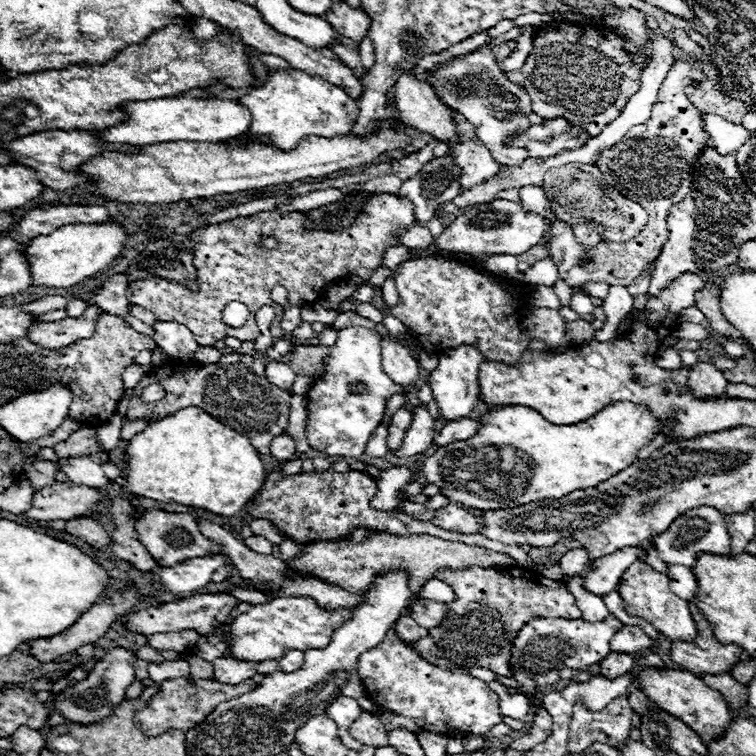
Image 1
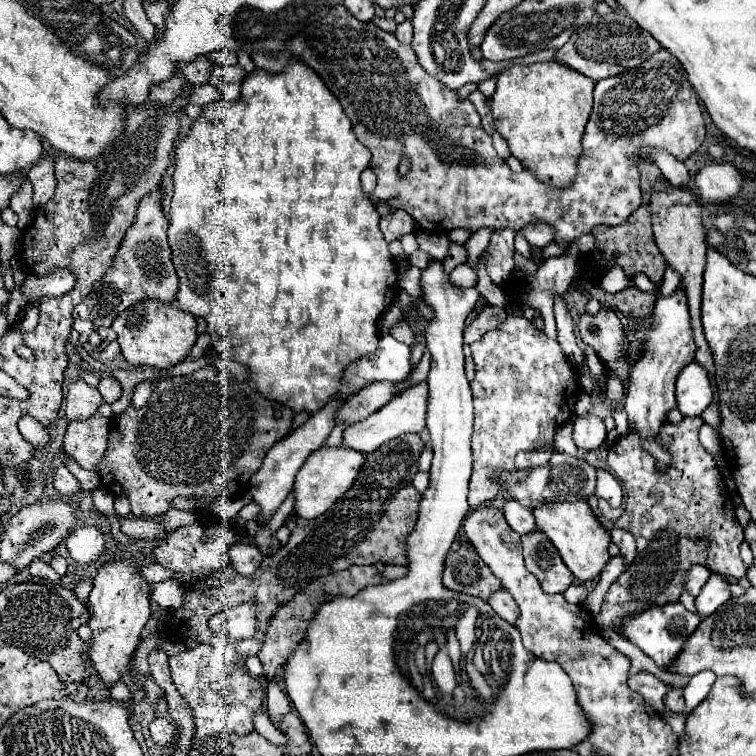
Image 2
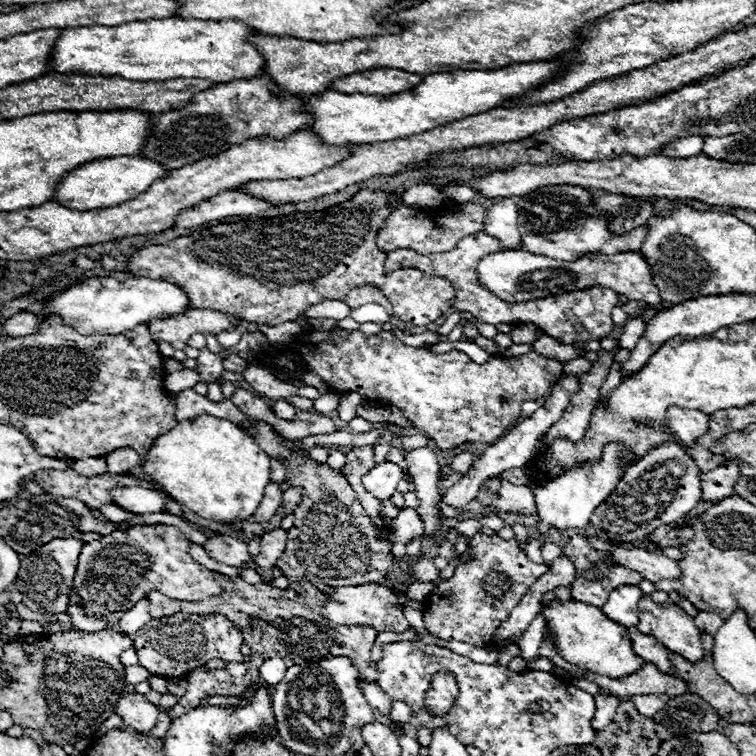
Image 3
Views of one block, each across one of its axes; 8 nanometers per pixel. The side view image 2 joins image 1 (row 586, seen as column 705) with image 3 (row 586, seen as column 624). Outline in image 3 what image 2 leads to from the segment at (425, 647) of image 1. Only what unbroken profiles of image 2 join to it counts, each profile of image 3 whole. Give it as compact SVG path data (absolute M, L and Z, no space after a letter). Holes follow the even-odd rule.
M476 534L470 540L472 558L458 564L452 578L440 580L424 600L426 630L446 642L466 642L478 648L490 648L502 620L518 606L526 590L550 568L534 564L520 548L518 540L500 540L498 536ZM572 536L570 542L564 546L564 556L574 564L576 568L576 578L572 580L572 600L592 604L596 608L602 608L604 602L608 600L608 594L622 584L640 584L644 578L640 572L634 572L630 568L620 566L618 562L612 562L612 556L600 550L594 550L586 536ZM490 578L500 578L508 590L500 596L490 594Z

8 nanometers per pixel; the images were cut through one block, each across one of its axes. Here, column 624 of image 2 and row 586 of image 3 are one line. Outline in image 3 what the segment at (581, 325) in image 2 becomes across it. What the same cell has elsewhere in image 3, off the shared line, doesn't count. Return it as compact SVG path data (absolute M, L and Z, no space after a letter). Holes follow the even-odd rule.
M378 584L338 586L328 596L330 596L330 602L324 606L322 612L334 624L342 624L342 626L366 624L366 626L376 628L376 632L396 632L396 634L402 634L410 628L410 624L402 612L402 606L398 602L398 596L386 586L378 586Z

